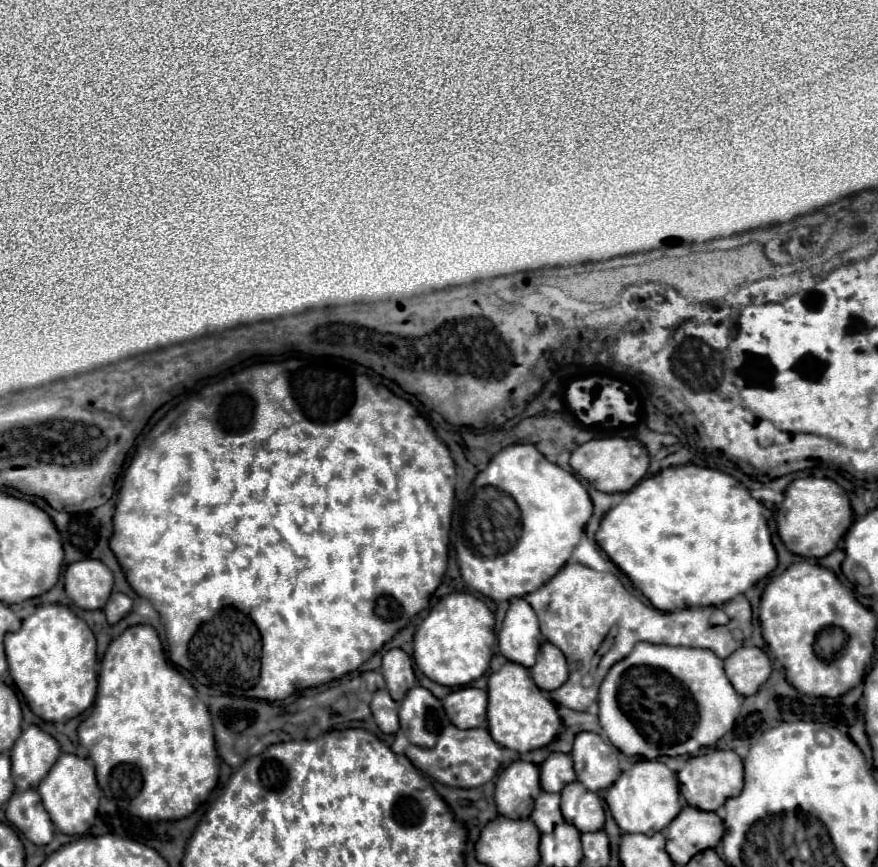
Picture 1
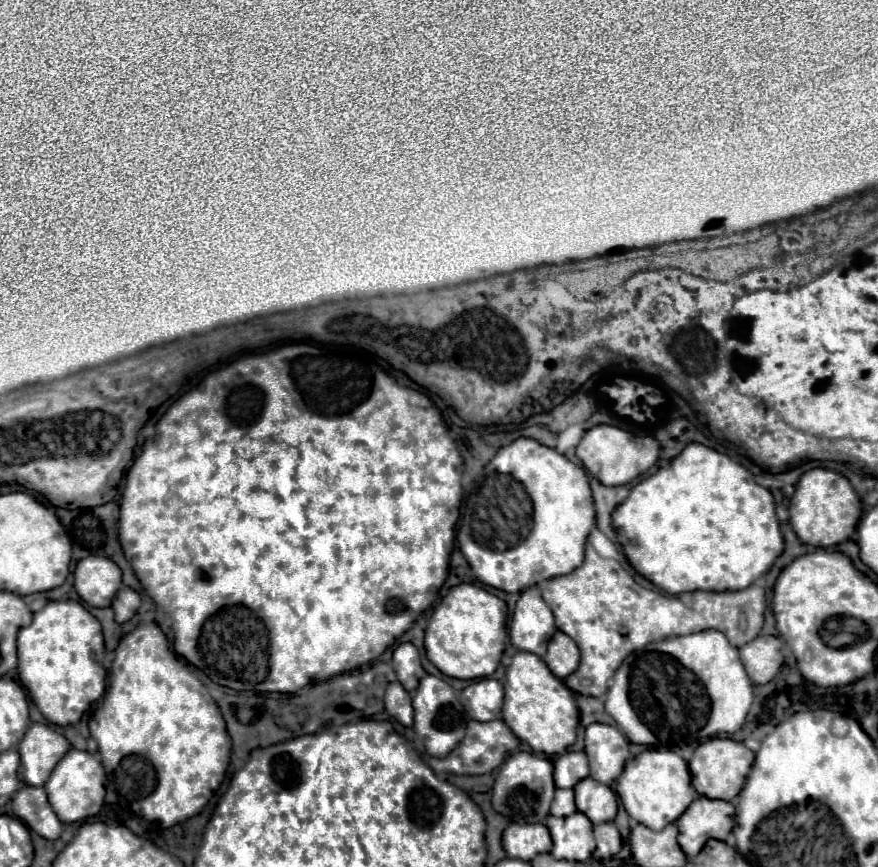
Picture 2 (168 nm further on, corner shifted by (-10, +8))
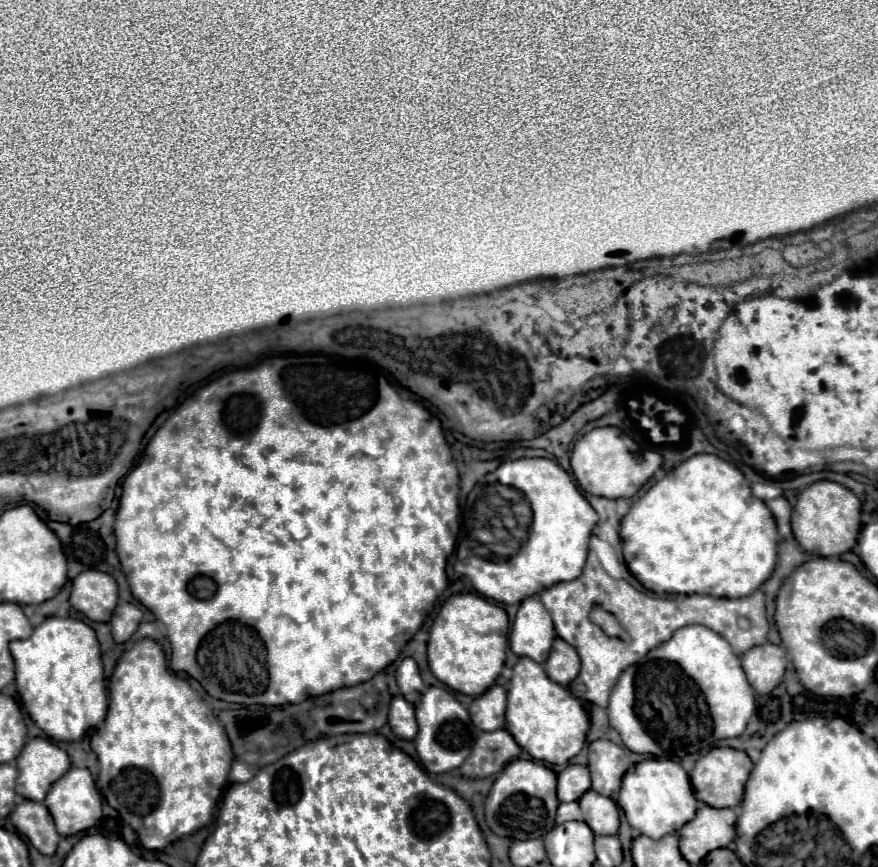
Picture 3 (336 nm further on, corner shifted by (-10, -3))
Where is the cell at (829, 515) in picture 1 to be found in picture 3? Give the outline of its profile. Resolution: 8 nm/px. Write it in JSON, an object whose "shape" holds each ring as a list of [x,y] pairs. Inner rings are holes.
{"shape":[[[817,481],[799,493],[797,505],[793,509],[793,535],[797,543],[811,555],[837,557],[851,551],[857,543],[861,531],[861,501],[855,493],[841,483]]]}

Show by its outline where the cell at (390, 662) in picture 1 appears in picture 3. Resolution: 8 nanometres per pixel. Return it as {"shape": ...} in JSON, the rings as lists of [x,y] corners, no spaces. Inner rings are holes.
{"shape":[[[405,657],[401,661],[401,665],[397,667],[397,685],[399,685],[399,691],[401,695],[409,701],[409,703],[415,703],[421,695],[423,695],[423,681],[421,681],[421,675],[419,675],[419,669],[417,669],[417,663],[411,659],[411,657]]]}

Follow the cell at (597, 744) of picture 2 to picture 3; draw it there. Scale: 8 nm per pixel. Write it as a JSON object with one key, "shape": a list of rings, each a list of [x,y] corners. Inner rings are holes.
{"shape":[[[597,739],[589,745],[589,771],[593,779],[593,791],[613,797],[621,787],[621,777],[627,767],[629,761],[619,745],[605,739]]]}

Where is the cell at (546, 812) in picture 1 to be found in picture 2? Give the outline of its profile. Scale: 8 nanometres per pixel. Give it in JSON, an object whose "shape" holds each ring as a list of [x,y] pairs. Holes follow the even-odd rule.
{"shape":[[[557,788],[553,804],[551,804],[551,814],[563,818],[563,816],[573,814],[575,810],[577,808],[575,808],[575,800],[573,800],[573,790],[561,790],[561,788]]]}

